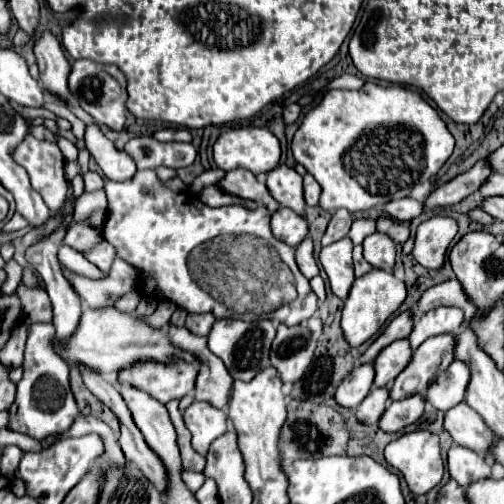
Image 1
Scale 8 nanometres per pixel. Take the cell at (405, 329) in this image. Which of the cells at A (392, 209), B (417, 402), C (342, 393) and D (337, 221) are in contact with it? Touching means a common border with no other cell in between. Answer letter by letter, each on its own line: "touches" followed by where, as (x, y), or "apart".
A: apart
B: apart
C: touches (364, 363)
D: apart

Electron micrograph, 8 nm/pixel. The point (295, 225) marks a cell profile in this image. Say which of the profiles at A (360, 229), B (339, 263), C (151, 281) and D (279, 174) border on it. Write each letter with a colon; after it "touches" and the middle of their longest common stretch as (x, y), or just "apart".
A: apart
B: apart
C: touches (276, 238)
D: touches (292, 210)

